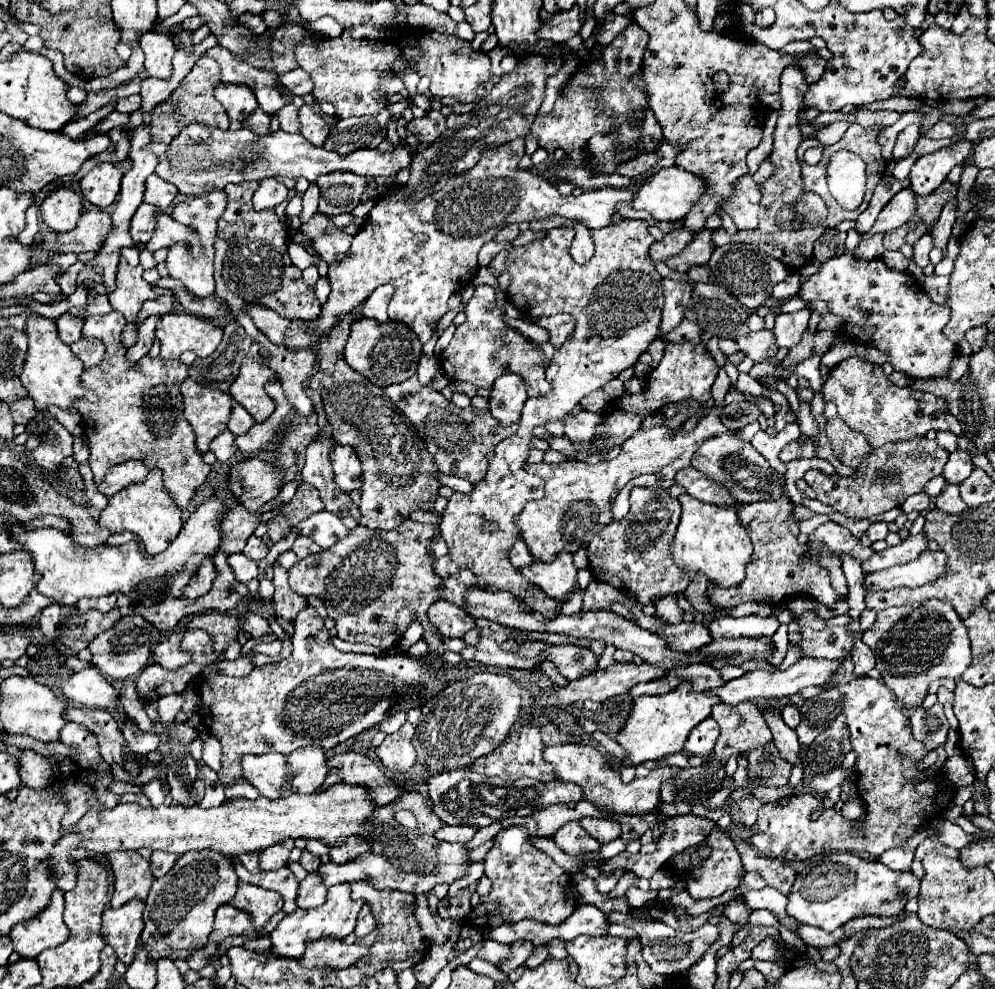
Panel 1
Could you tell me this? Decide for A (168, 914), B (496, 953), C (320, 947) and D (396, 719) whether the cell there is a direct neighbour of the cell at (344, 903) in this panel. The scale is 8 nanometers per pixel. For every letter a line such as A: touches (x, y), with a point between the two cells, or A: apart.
A: apart
B: apart
C: touches (317, 941)
D: apart

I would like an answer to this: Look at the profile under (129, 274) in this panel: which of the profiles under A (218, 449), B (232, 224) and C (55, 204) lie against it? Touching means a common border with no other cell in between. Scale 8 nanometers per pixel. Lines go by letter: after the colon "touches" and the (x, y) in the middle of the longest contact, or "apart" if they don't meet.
A: apart
B: apart
C: apart

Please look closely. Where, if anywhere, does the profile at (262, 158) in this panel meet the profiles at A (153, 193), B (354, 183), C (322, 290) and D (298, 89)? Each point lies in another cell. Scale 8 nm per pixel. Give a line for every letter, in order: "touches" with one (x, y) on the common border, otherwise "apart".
A: touches (167, 181)
B: touches (343, 170)
C: apart
D: apart

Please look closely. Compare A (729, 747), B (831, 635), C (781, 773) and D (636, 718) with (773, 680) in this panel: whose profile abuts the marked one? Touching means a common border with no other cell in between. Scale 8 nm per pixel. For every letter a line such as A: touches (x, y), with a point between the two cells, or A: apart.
A: touches (739, 703)
B: touches (820, 658)
C: apart
D: touches (717, 696)

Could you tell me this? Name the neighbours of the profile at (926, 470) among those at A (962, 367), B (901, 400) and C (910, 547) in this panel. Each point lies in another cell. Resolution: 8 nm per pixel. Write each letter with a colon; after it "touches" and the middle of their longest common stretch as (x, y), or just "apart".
A: apart
B: touches (898, 440)
C: apart

